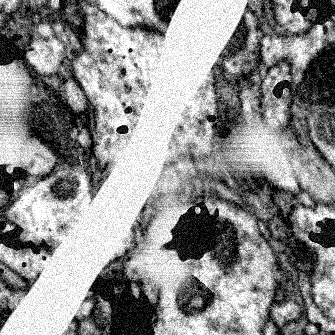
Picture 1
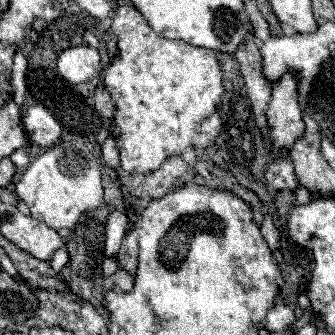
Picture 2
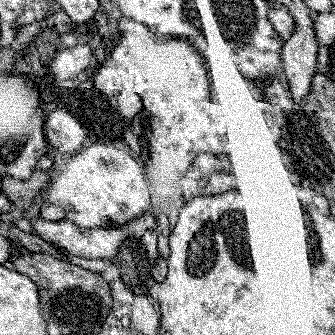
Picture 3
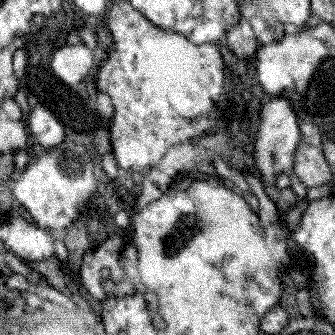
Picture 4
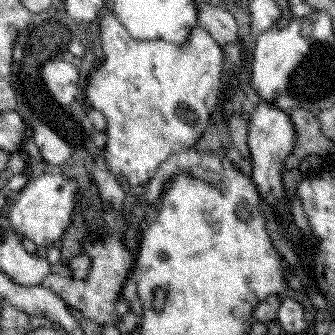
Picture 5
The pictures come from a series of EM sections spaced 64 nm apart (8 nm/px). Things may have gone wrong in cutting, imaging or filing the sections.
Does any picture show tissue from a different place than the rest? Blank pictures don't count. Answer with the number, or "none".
none

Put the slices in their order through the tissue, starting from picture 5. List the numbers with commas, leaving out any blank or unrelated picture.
5, 4, 2, 1, 3

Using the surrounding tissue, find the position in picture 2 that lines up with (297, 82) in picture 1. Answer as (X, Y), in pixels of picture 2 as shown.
(310, 87)

